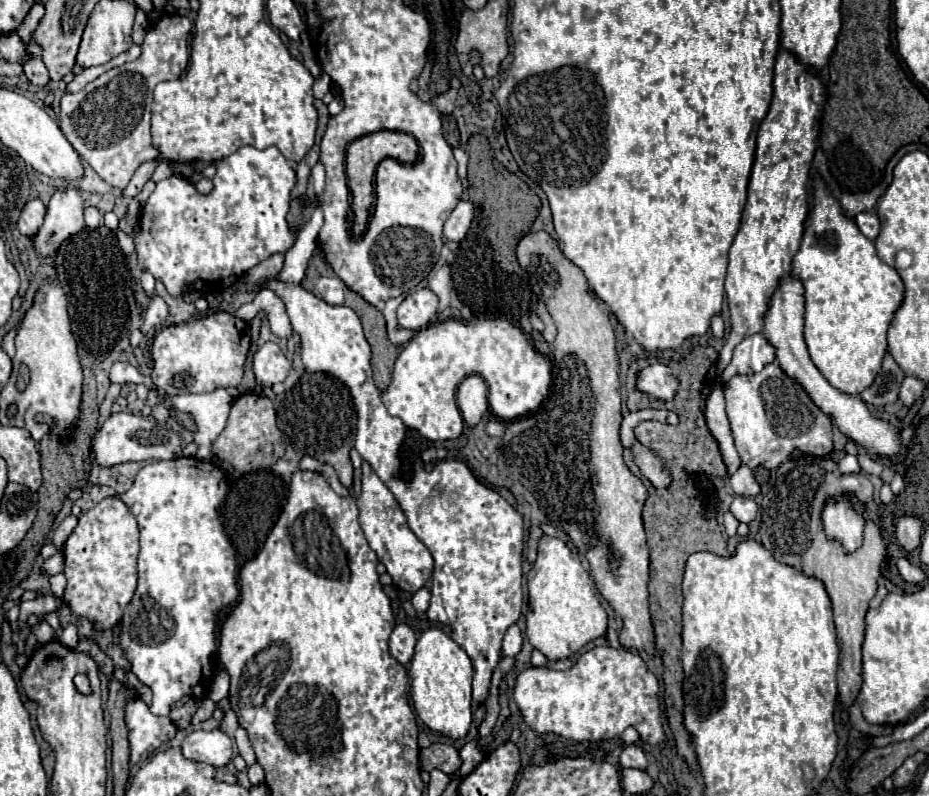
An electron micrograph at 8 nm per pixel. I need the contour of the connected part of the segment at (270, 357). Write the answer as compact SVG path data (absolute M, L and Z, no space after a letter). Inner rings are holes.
M264 343L254 355L254 375L256 375L258 385L262 387L272 387L274 383L282 383L288 377L290 369L292 369L292 363L286 359L286 355L276 343Z

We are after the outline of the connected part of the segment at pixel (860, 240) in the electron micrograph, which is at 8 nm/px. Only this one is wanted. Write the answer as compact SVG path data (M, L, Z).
M818 179L812 181L812 207L806 217L806 229L802 245L792 261L792 275L804 285L804 339L810 351L810 359L818 371L830 381L832 387L848 395L858 395L872 385L884 353L888 351L886 331L894 311L904 299L904 283L894 267L886 265L878 255L870 239L866 239L852 219L846 219L838 211L838 203L818 187Z

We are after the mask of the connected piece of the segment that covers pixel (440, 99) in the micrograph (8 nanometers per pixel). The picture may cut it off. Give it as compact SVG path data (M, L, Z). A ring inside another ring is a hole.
M450 88L450 91L446 91L446 93L438 95L438 97L434 97L434 99L432 99L432 105L434 105L440 113L450 115L454 110L454 101L456 101L457 96L458 91L454 88Z

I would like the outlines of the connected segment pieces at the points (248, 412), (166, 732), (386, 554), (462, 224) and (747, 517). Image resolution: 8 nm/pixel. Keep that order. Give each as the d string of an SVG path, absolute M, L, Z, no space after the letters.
M258 393L240 395L230 409L228 425L212 443L212 451L216 457L228 461L240 473L272 467L284 455L284 441L278 431L273 401Z
M132 699L126 705L126 727L130 739L130 761L144 763L148 757L176 735L176 727L170 717L158 717L150 713L142 699Z
M366 461L362 463L362 493L356 505L360 511L358 523L362 527L362 533L370 549L384 563L394 585L398 585L398 589L408 593L416 593L418 589L422 589L434 571L434 559L430 551L426 551L426 545L410 531L406 523L406 515L400 509L398 501L394 499L392 491L386 487L386 483L382 483L382 479L378 479L374 469Z
M460 201L452 215L444 223L444 237L448 241L462 241L466 237L466 231L472 221L472 203L470 201Z
M736 497L730 505L730 511L738 521L750 523L750 521L754 521L754 517L758 513L758 505L750 497Z

